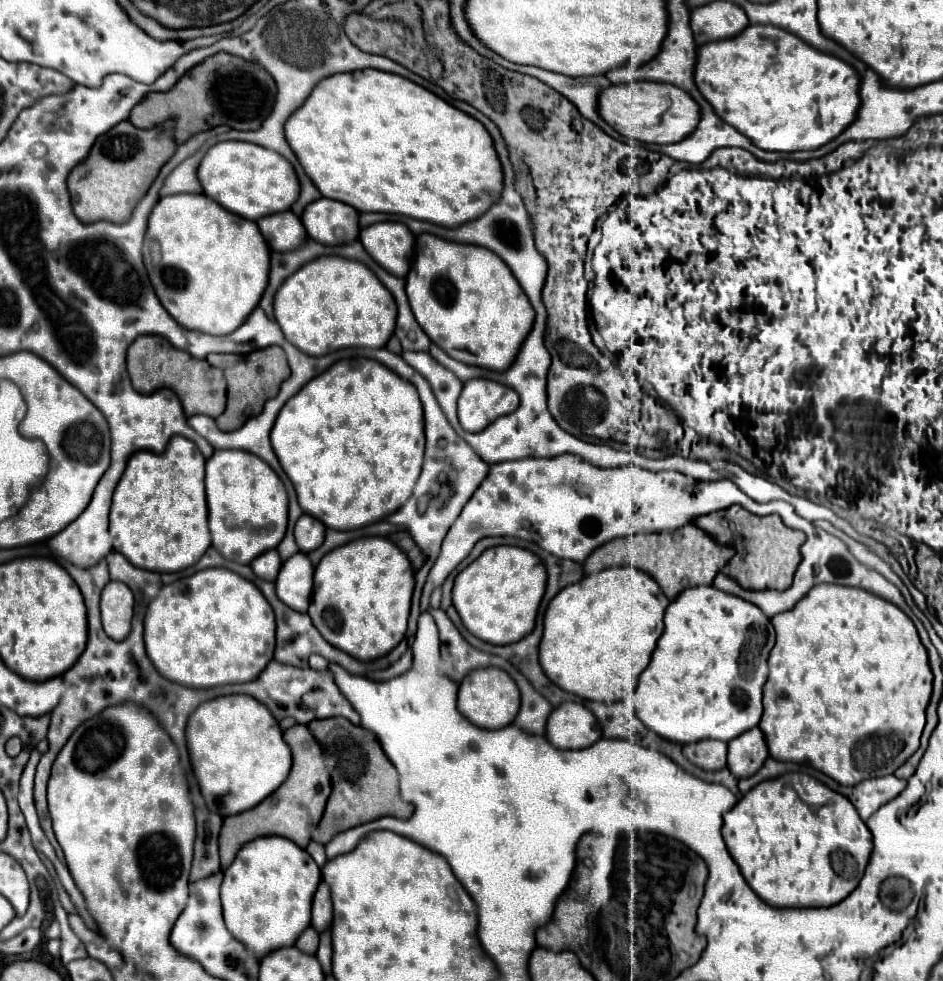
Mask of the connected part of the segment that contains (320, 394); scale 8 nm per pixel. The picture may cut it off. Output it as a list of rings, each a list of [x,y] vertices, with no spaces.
[[[369,358],[339,360],[329,370],[325,370],[323,374],[313,378],[309,384],[305,384],[305,388],[301,388],[301,392],[297,392],[293,398],[287,400],[287,404],[281,408],[281,412],[275,420],[275,426],[271,430],[271,446],[285,470],[287,478],[293,482],[297,498],[299,498],[299,506],[303,508],[305,514],[321,520],[327,528],[333,528],[333,530],[355,530],[355,528],[385,520],[389,514],[393,514],[407,502],[407,498],[411,496],[413,486],[419,478],[419,472],[421,472],[425,436],[423,436],[423,410],[421,410],[417,390],[409,382],[405,382],[395,372],[391,372],[389,368],[385,368],[383,364],[379,364],[375,360],[369,360]]]

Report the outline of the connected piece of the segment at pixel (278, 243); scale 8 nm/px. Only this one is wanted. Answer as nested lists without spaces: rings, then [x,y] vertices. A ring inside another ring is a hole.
[[[291,210],[273,214],[273,216],[265,216],[257,220],[257,226],[263,238],[267,240],[269,248],[275,252],[297,250],[307,240],[307,232],[299,216],[295,216]]]

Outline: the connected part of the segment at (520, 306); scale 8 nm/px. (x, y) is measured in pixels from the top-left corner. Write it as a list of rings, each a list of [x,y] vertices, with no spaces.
[[[433,234],[419,236],[413,266],[405,278],[411,310],[431,338],[451,358],[479,368],[503,372],[513,364],[525,336],[533,328],[533,306],[507,264],[481,246],[457,244]]]

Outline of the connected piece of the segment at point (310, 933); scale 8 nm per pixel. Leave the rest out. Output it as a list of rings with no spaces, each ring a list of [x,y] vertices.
[[[307,928],[295,942],[295,946],[305,952],[305,954],[315,954],[317,952],[317,944],[319,944],[319,934],[313,928]]]

